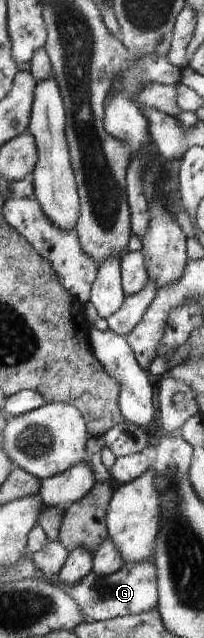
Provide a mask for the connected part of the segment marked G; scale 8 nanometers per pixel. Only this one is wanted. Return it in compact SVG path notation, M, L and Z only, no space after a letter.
M149 561L123 563L120 571L104 577L100 577L92 570L88 577L84 577L82 583L72 587L64 583L62 589L78 603L80 611L84 611L88 619L96 621L124 617L124 615L140 615L150 611L152 607L158 608L158 577L155 575L154 562Z

